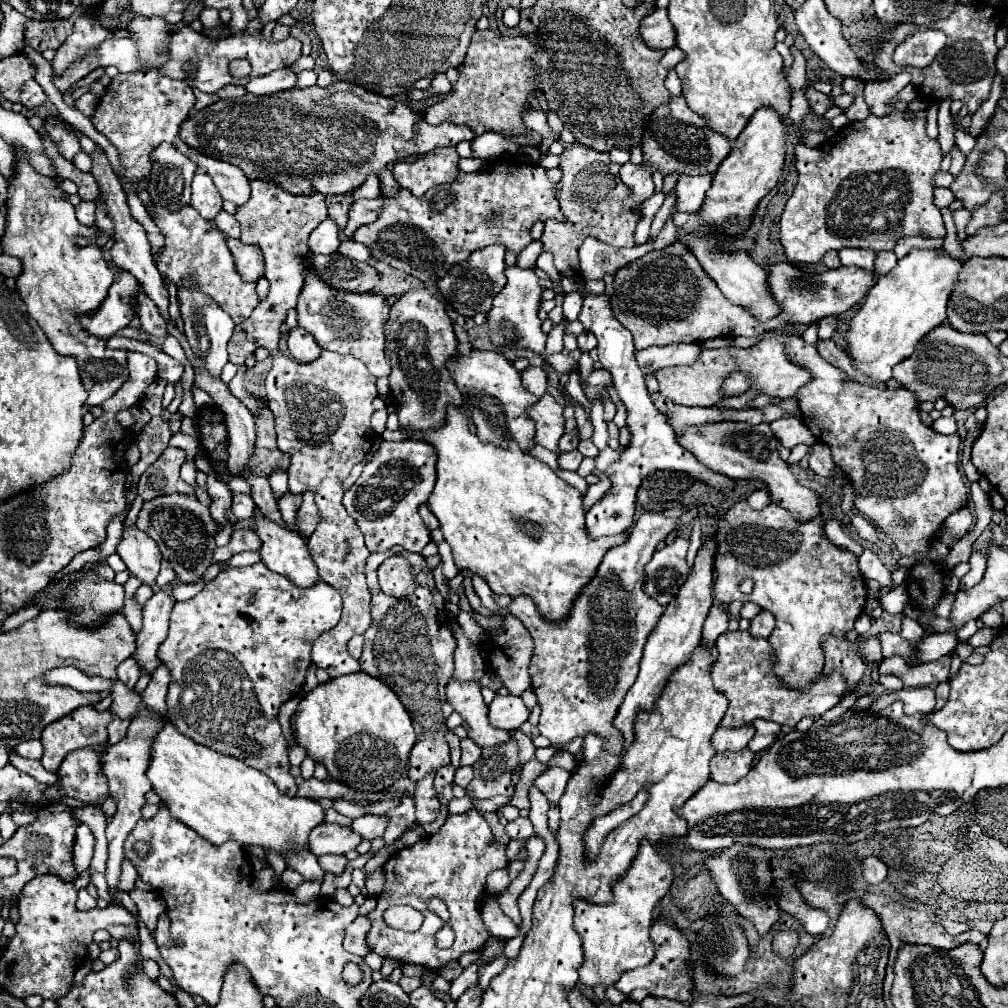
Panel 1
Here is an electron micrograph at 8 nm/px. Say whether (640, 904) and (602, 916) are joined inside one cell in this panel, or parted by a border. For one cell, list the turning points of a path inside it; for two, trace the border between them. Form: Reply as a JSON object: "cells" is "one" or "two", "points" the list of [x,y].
{"cells":"one","points":[[634,916]]}

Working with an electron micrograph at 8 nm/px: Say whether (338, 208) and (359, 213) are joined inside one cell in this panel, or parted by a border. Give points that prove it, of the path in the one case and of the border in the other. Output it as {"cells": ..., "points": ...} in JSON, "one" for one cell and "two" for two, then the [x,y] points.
{"cells":"two","points":[[347,240],[347,238],[345,238],[345,235],[343,234],[343,230],[346,228],[347,225],[350,207],[352,206],[352,203],[355,200]]}

